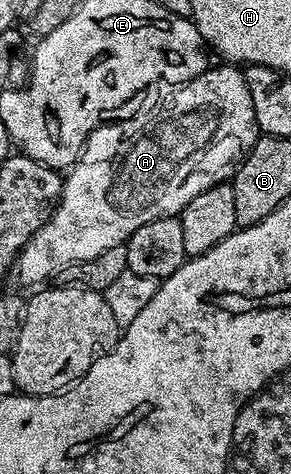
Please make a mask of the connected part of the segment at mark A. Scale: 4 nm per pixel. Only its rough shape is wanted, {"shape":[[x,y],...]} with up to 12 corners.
{"shape":[[209,66],[115,140],[88,134],[21,283],[228,183],[261,133]]}

